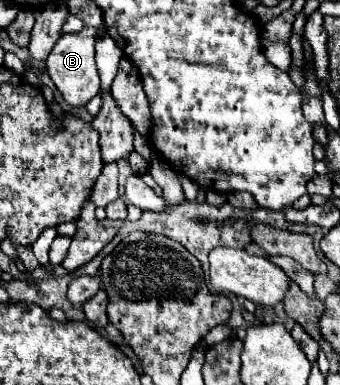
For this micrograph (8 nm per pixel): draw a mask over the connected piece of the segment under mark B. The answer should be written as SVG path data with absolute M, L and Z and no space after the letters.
M86 27L80 33L64 33L46 59L46 71L68 105L84 107L94 95L98 95L100 77L94 63L94 29Z

